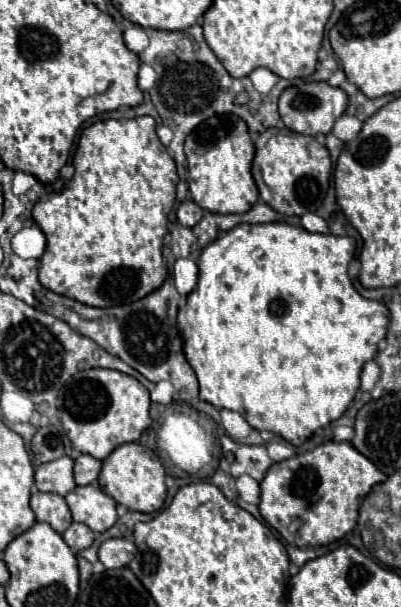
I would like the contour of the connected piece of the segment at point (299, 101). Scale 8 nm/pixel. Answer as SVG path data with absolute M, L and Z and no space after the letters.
M292 82L280 96L278 112L282 122L304 136L316 136L316 134L328 134L334 126L334 122L346 112L348 96L342 88L332 88L328 82Z

